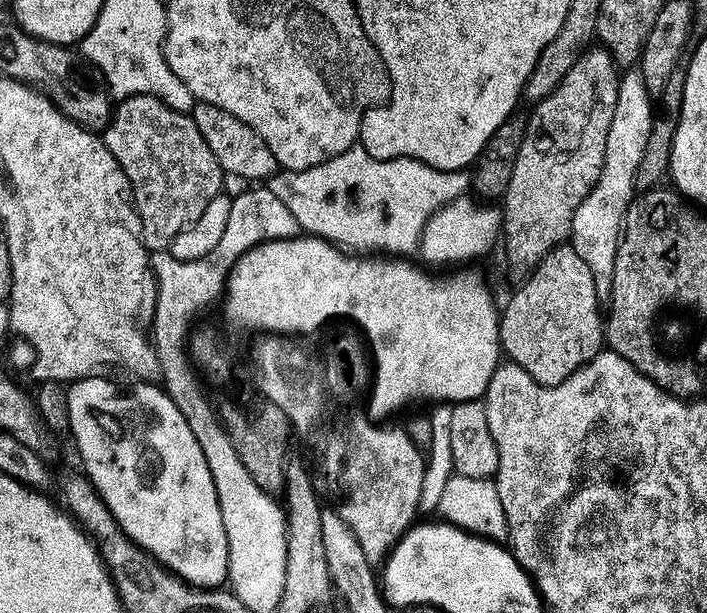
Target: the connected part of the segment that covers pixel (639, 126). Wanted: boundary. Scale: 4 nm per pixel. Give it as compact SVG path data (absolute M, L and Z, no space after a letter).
M639 75L624 76L616 90L614 118L610 122L610 134L606 134L606 154L600 181L592 192L578 206L572 223L570 247L590 266L594 274L597 296L604 298L612 291L614 258L620 245L620 233L624 227L624 215L632 205L636 187L636 171L642 162L647 139L654 125L652 118L652 100L648 87Z

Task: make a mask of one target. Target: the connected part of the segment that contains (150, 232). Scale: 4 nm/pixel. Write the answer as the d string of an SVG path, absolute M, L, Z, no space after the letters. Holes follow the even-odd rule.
M134 95L123 99L113 113L112 122L102 134L104 144L118 159L123 172L133 188L133 205L141 221L141 240L153 251L167 249L178 233L198 220L215 196L221 191L220 180L224 178L221 166L213 157L194 119L187 113L170 109L151 95ZM208 162L208 182L200 182L200 170Z

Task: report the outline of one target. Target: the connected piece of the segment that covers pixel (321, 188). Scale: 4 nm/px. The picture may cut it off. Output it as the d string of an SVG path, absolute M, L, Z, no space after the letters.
M355 144L346 151L337 154L334 158L328 159L324 163L320 163L318 166L307 168L300 171L289 171L288 169L281 169L277 174L267 179L266 187L269 188L272 194L290 212L294 215L297 225L307 234L316 236L319 239L329 240L332 243L342 247L343 249L352 252L363 252L362 250L370 250L372 254L390 254L386 252L412 252L420 244L420 235L424 232L424 227L428 224L428 219L432 215L434 217L441 211L443 206L451 203L452 200L456 200L463 197L470 188L470 176L467 171L461 170L459 172L443 172L437 168L432 168L428 164L424 164L420 160L411 160L408 156L399 156L393 160L379 160L374 158L363 145Z

